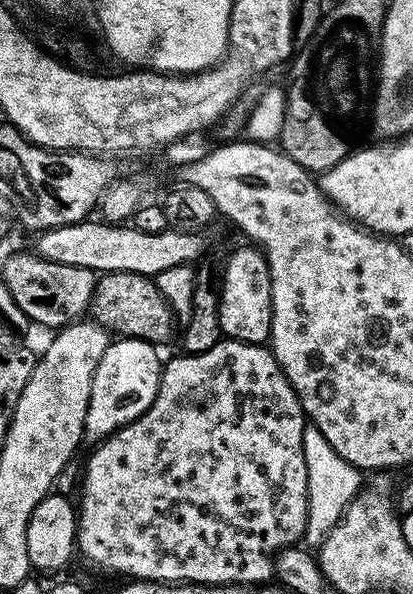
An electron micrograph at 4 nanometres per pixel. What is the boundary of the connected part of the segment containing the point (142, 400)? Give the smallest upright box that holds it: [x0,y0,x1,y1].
[83,336,164,444]

